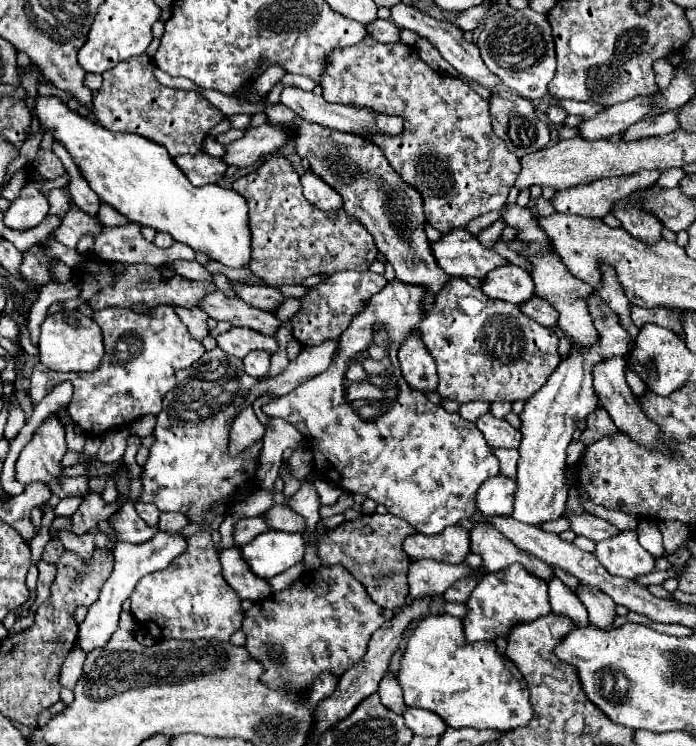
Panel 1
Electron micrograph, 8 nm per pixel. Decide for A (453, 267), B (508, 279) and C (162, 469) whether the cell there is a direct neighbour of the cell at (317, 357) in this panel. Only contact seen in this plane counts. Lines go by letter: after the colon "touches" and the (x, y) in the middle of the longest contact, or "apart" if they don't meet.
A: apart
B: apart
C: touches (250, 392)

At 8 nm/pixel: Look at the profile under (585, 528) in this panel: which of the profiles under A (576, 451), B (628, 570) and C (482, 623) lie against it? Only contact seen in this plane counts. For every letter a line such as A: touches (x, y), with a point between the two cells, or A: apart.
A: apart
B: touches (608, 538)
C: apart

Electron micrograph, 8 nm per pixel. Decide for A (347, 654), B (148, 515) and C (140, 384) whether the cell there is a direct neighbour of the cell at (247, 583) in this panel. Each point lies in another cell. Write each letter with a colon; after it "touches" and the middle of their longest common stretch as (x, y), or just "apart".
A: touches (264, 598)
B: apart
C: apart

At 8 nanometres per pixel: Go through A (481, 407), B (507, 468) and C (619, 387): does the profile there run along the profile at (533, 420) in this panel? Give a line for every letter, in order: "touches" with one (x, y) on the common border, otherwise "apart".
A: apart
B: touches (517, 463)
C: touches (591, 374)

